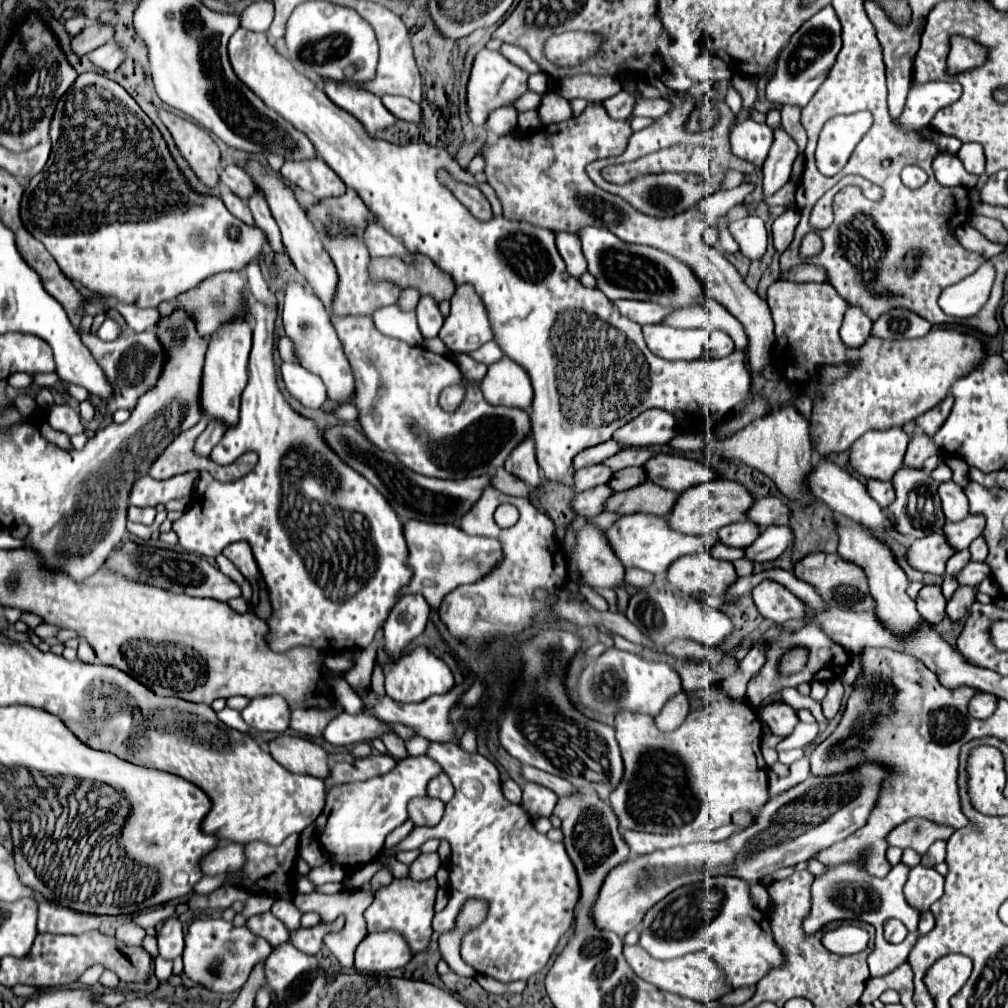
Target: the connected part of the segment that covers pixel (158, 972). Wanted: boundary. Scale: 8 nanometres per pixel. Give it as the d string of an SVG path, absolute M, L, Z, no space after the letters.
M158 956L155 958L155 976L160 980L160 982L164 982L164 980L168 980L172 975L172 962L170 960L164 960L162 956Z

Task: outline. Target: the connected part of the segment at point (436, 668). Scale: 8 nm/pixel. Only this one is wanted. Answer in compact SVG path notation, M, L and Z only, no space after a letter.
M418 646L410 652L404 652L402 656L398 656L396 662L392 662L388 666L386 680L384 680L386 694L396 702L406 702L406 704L422 702L434 694L444 694L452 688L452 684L454 684L452 670L446 666L444 660L434 656L426 646Z

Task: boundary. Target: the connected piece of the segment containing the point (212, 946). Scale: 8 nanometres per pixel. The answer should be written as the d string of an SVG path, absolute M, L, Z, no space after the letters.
M222 918L194 920L186 934L184 974L212 992L236 992L246 984L256 962L268 958L270 952L272 946L264 938L254 936L246 926L236 928L232 922L226 922Z

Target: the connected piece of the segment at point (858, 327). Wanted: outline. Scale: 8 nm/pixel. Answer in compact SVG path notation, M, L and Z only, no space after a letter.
M850 304L844 314L844 324L840 328L842 342L850 348L858 348L870 336L870 328L872 328L872 320L864 314L864 310L860 306Z

